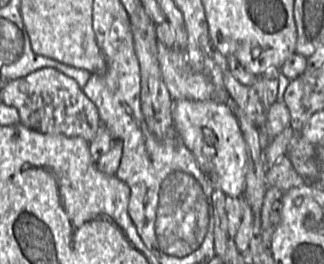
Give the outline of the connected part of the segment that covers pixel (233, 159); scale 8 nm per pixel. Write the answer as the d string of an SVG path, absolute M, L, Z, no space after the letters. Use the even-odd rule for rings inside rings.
M182 99L173 102L172 118L184 144L194 154L201 169L209 174L215 186L225 196L245 198L247 149L239 121L231 107L217 100ZM206 131L214 132L216 137L214 146L206 142Z

